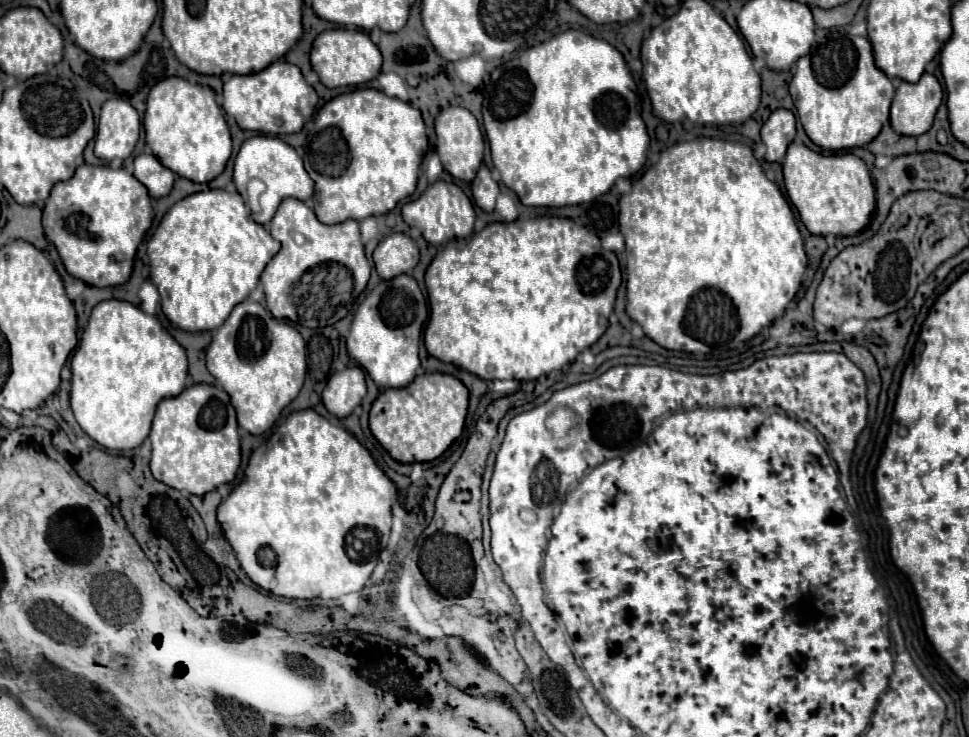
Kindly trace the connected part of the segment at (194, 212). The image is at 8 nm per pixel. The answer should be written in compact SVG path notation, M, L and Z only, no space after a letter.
M210 189L192 193L180 199L160 221L152 239L146 245L150 257L150 279L156 285L166 317L184 331L212 331L220 327L234 305L242 303L250 291L258 285L260 273L266 263L278 253L280 243L254 221L250 207L244 203L238 191L228 193L226 189Z

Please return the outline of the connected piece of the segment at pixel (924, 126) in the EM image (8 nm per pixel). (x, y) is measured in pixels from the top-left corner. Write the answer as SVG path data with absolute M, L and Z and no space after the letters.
M924 73L918 83L902 81L890 107L890 123L900 135L922 135L932 127L942 103L942 87L932 73Z

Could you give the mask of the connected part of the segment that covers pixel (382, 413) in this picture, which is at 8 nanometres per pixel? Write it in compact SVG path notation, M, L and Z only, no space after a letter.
M446 373L418 375L408 387L384 389L370 409L370 431L400 463L432 461L462 433L468 411L468 389Z

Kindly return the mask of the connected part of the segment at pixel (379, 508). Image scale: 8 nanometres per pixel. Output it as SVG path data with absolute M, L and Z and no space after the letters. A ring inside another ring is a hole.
M306 409L290 413L281 423L272 437L250 455L246 479L220 503L218 523L224 537L230 541L246 575L258 587L274 595L290 599L336 599L360 591L376 565L378 543L390 535L392 505L398 501L398 487L348 429L332 425L316 411ZM358 527L368 529L370 535L362 549L350 555L346 537L352 545L356 541L354 547L360 547L358 539L362 541L362 533L352 535Z

